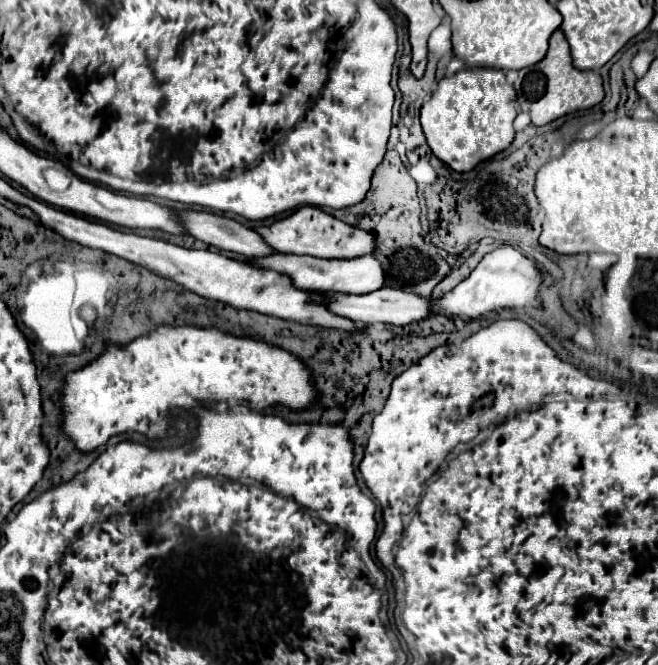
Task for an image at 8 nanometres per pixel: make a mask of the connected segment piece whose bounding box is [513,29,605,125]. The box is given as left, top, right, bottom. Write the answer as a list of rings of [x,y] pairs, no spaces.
[[[559,29],[549,39],[547,55],[539,63],[521,69],[513,87],[517,91],[521,111],[527,111],[531,115],[533,125],[545,125],[561,115],[567,115],[579,109],[589,109],[601,103],[605,95],[603,79],[597,71],[583,71],[581,77],[577,77],[577,67],[573,67],[571,63],[567,39]]]

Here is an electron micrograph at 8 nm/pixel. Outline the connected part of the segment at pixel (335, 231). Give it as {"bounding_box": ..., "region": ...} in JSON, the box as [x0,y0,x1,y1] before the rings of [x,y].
{"bounding_box":[253,207,375,257],"region":[[[299,207],[291,215],[271,223],[271,225],[261,225],[253,229],[255,233],[261,235],[261,239],[271,247],[281,253],[297,253],[297,255],[311,255],[311,257],[359,257],[371,253],[375,247],[375,239],[369,233],[363,233],[363,229],[351,227],[329,213],[321,211],[319,207]]]}

